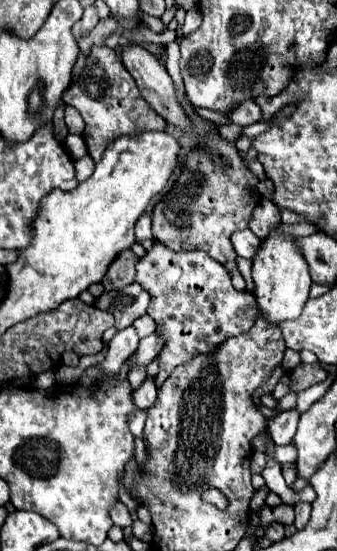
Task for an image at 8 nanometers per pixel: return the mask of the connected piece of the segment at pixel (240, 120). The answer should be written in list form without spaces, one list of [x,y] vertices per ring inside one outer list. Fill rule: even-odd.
[[[243,102],[239,104],[233,114],[231,114],[231,122],[239,124],[239,126],[249,126],[249,124],[255,124],[255,122],[261,122],[261,110],[255,102]]]

